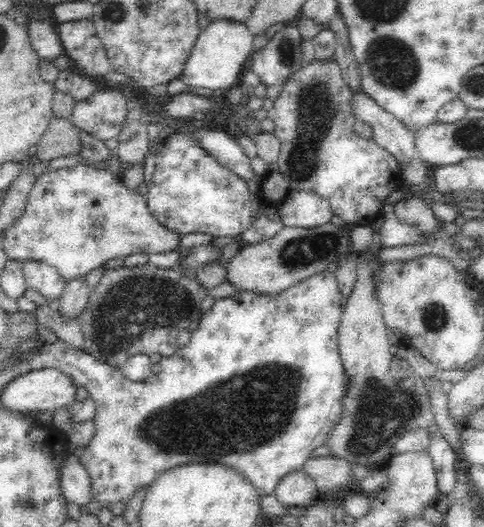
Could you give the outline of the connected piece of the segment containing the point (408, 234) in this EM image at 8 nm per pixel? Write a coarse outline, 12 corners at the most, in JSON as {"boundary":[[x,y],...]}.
{"boundary":[[393,204],[377,233],[382,247],[417,244],[422,233],[401,222]]}

